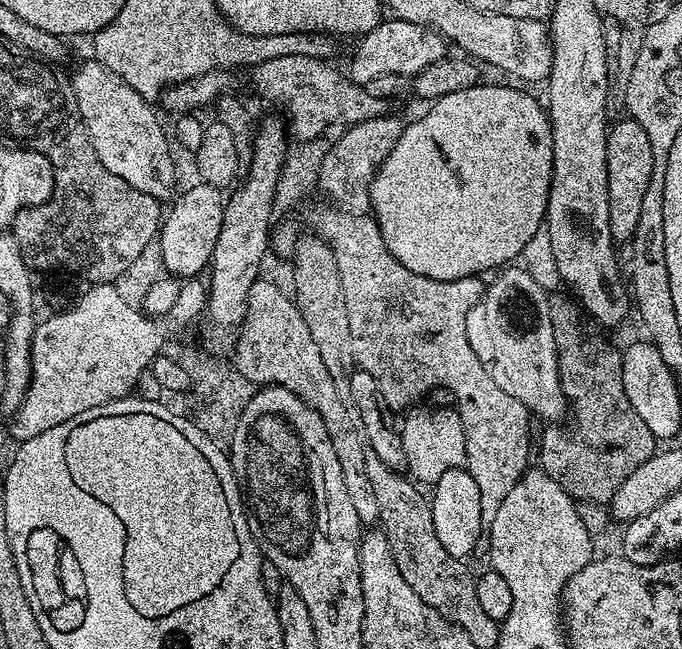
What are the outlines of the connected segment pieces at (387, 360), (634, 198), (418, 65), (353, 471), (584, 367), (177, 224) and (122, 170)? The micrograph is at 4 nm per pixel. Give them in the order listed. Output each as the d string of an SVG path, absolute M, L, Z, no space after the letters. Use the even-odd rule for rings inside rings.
M332 210L317 218L319 235L330 246L334 262L338 264L338 274L342 282L342 298L346 298L346 318L350 318L350 356L356 359L355 367L370 374L378 382L381 401L389 409L407 409L421 398L427 397L433 388L445 388L452 392L456 413L462 418L466 434L466 469L478 486L481 503L481 522L490 526L498 506L514 490L514 486L524 475L528 464L528 420L530 413L518 398L510 398L506 390L494 386L494 378L486 374L478 354L470 350L466 338L466 314L479 302L486 287L480 276L467 276L457 280L435 280L406 270L386 246L380 227L371 215Z
M631 118L609 127L607 136L607 202L609 205L610 232L615 243L629 243L637 228L639 215L642 212L642 199L649 185L650 174L653 172L653 154L650 140L645 130Z
M395 18L381 19L380 24L374 26L374 30L363 33L355 44L356 49L352 52L352 61L346 67L346 72L356 84L365 86L374 78L382 78L382 74L414 78L422 70L426 70L426 66L432 66L450 52L449 41L445 40L441 32L418 22Z
M265 278L256 279L250 286L248 301L244 305L244 318L236 333L230 364L255 386L285 388L314 409L326 426L334 454L338 454L342 482L346 482L346 494L350 494L350 502L358 513L361 525L375 525L380 515L374 490L370 490L370 478L366 478L366 441L358 431L357 421L346 403L341 385L340 388L336 385L339 384L337 377L326 370L318 342L314 342L302 314L296 308L295 299Z
M563 291L552 292L548 297L550 310L550 326L554 326L554 346L558 358L558 370L564 397L570 402L570 420L572 429L567 432L564 426L548 426L540 436L540 464L539 467L558 486L562 486L575 501L592 500L607 505L616 493L616 488L630 475L636 465L646 462L658 451L658 439L651 433L641 415L630 406L626 398L625 387L622 384L621 349L615 348L603 336L601 325L597 324L579 300Z
M196 182L193 188L186 189L178 196L171 201L172 209L169 212L167 209L163 217L158 233L158 245L161 248L165 273L183 278L182 276L196 276L203 268L204 272L209 265L212 251L218 242L219 230L222 228L226 200L221 189L203 182Z
M88 58L76 73L71 73L70 83L98 162L102 162L110 174L118 174L122 182L130 182L134 190L142 190L142 194L150 194L155 200L167 201L176 184L176 164L169 133L164 133L153 105L92 58Z

